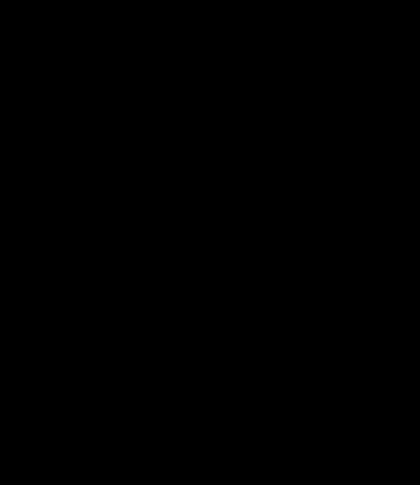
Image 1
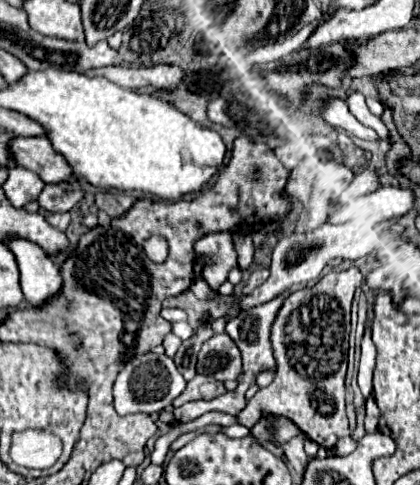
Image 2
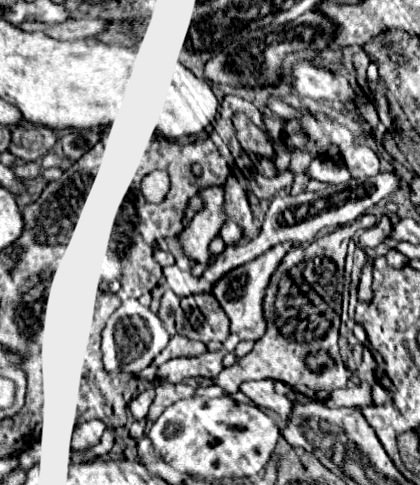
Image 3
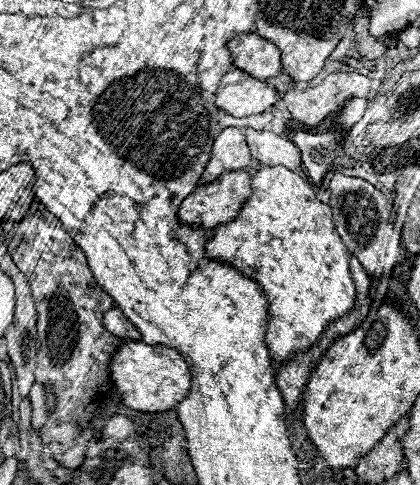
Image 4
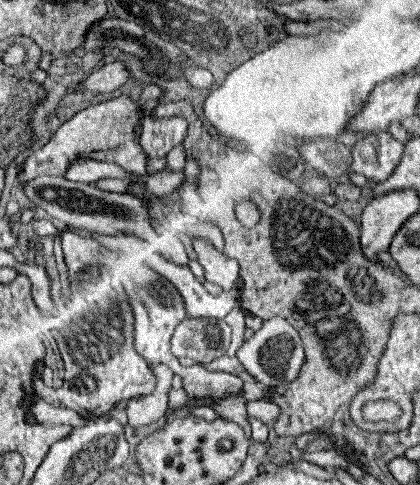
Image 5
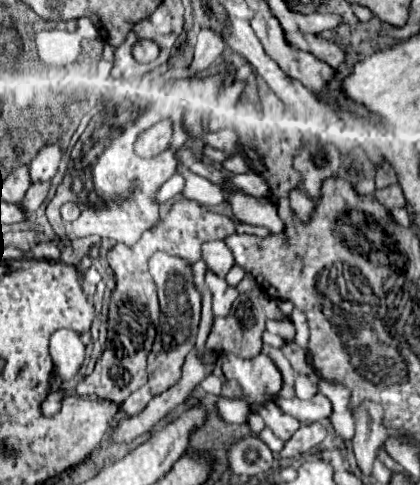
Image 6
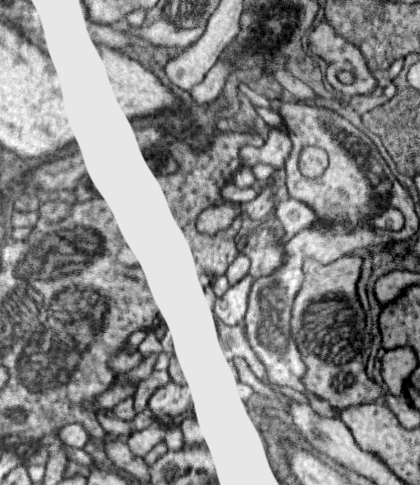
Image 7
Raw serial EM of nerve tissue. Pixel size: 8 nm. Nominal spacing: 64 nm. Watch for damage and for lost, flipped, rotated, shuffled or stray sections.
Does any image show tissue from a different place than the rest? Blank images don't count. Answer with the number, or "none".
4

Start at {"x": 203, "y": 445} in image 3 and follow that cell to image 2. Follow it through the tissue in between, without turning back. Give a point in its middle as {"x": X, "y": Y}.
{"x": 233, "y": 479}

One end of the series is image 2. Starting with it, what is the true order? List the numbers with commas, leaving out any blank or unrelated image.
2, 3, 5, 7, 6

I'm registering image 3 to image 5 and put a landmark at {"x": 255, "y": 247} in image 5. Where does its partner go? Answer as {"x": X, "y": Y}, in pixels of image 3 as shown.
{"x": 151, "y": 220}

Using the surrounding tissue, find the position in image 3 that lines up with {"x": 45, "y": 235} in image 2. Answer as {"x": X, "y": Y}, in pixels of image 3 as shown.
{"x": 16, "y": 186}

